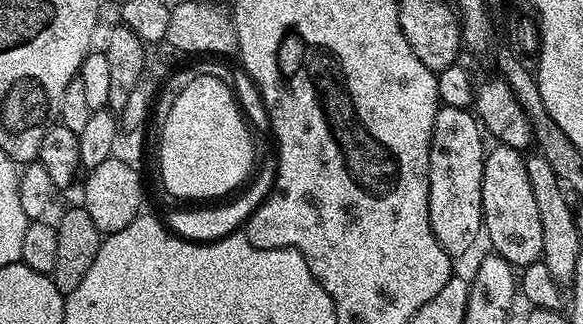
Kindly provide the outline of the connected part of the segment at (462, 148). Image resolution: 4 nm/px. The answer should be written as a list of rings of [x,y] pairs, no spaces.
[[[438,107],[435,126],[431,134],[431,154],[429,155],[429,221],[431,230],[451,258],[458,258],[473,248],[473,243],[483,236],[483,166],[487,144],[481,141],[483,129],[474,113],[469,108]]]

